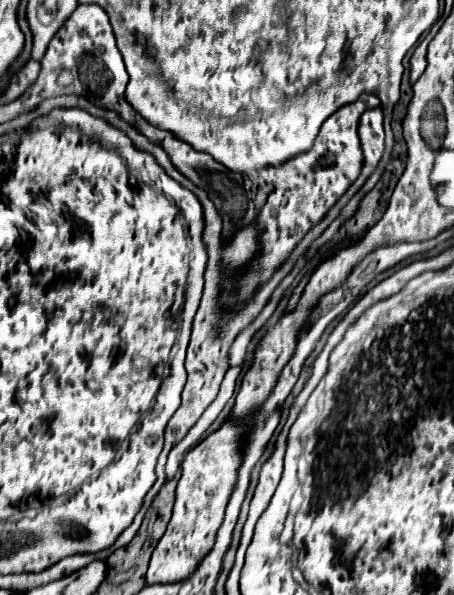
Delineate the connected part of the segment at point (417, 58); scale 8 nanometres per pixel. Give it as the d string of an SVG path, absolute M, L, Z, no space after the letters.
M426 37L426 39L416 47L416 51L414 51L412 59L410 59L410 81L412 81L412 83L416 83L418 77L420 77L420 75L424 73L424 69L426 69L426 47L428 47L428 41L430 41L430 37Z

